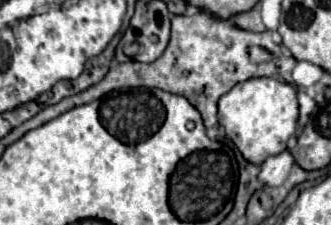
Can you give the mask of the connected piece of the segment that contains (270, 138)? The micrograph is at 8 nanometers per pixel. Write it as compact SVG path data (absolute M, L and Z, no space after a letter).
M251 78L237 86L233 86L225 96L219 100L219 126L223 126L227 138L239 148L243 158L251 164L261 164L265 158L281 154L287 148L289 138L297 130L297 92L295 86L277 80L277 78Z

